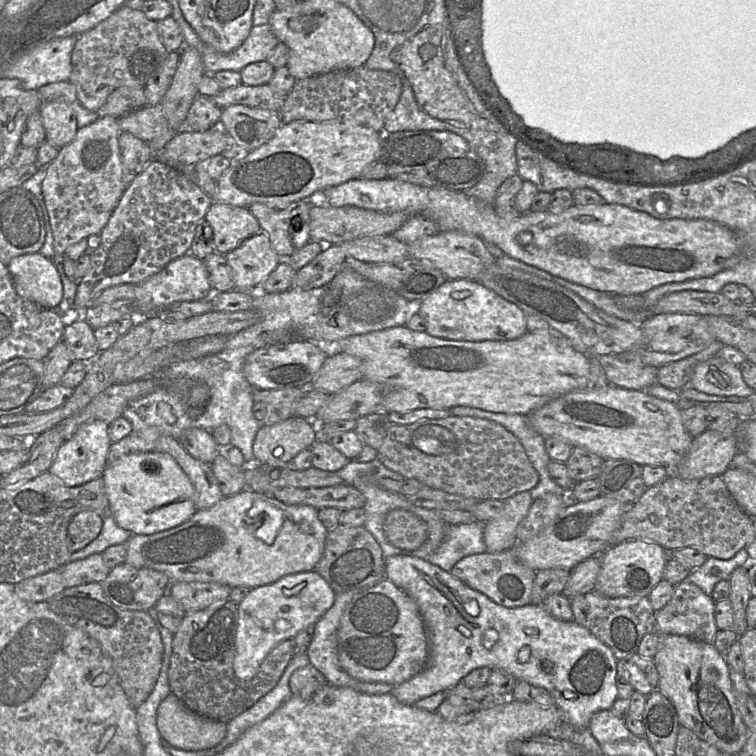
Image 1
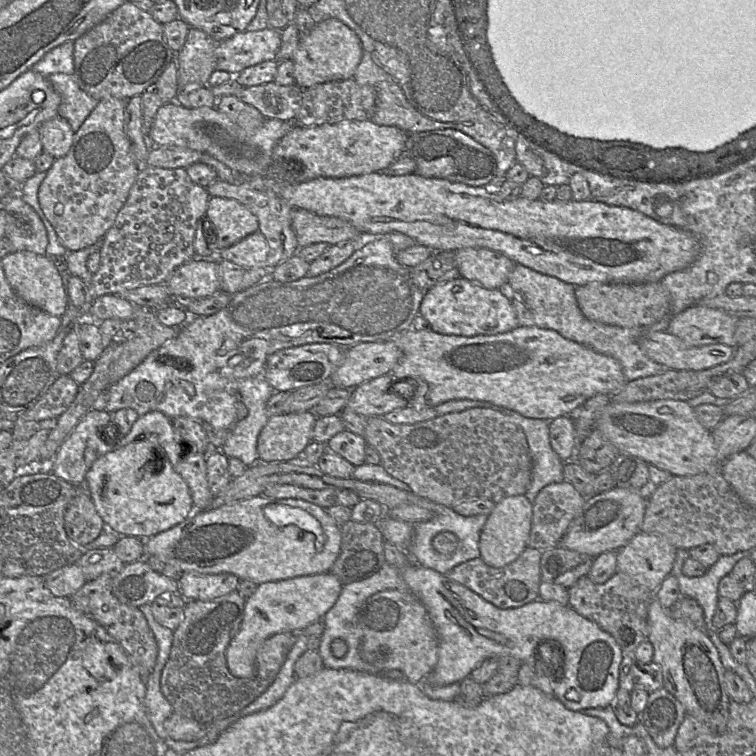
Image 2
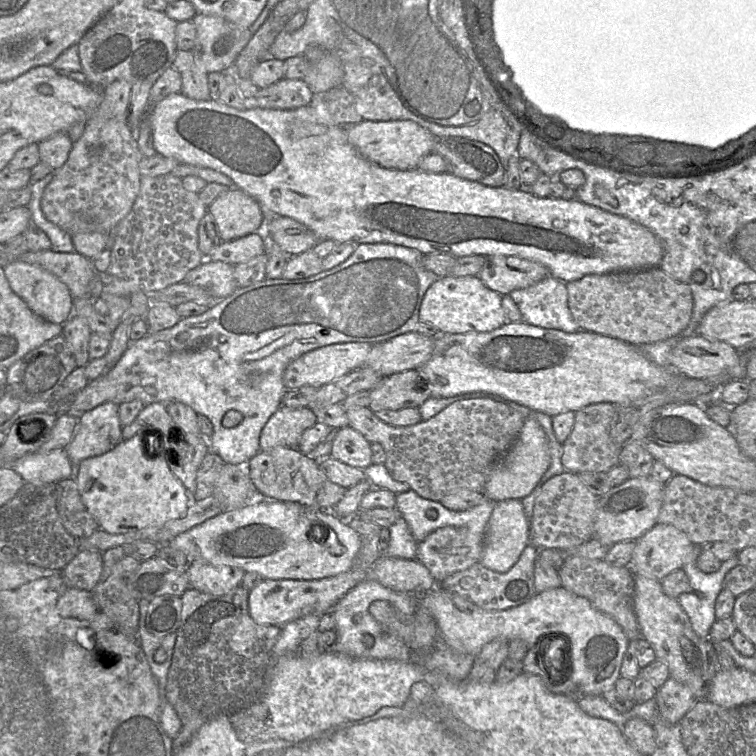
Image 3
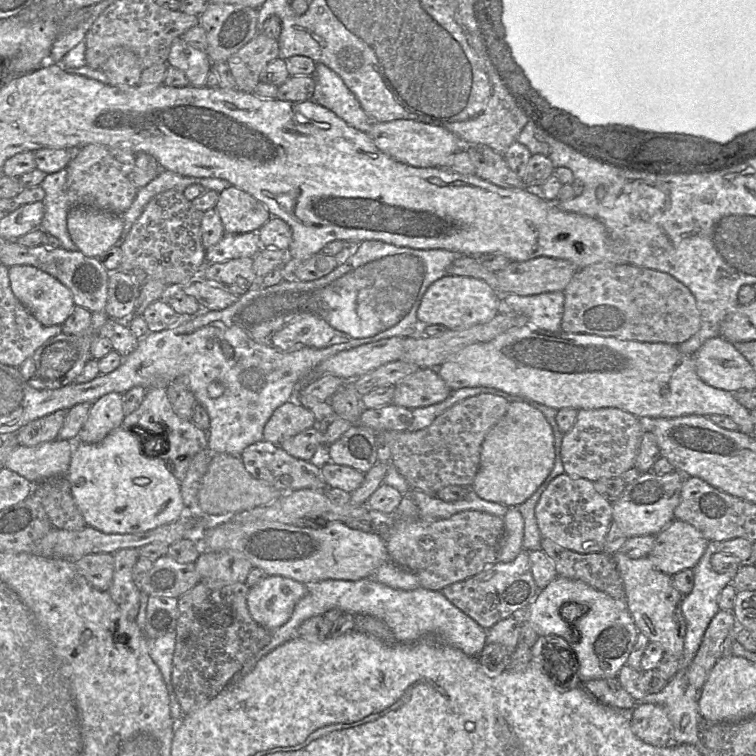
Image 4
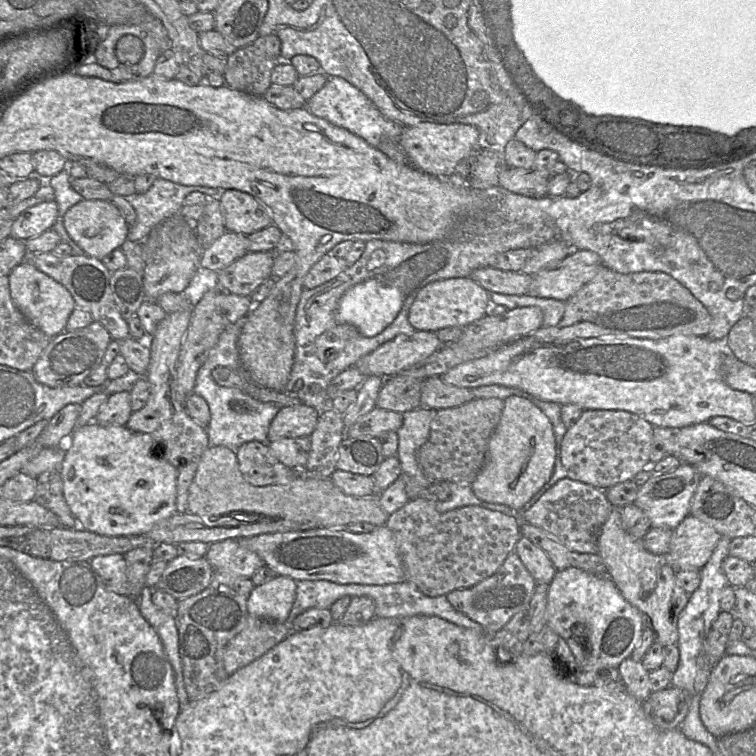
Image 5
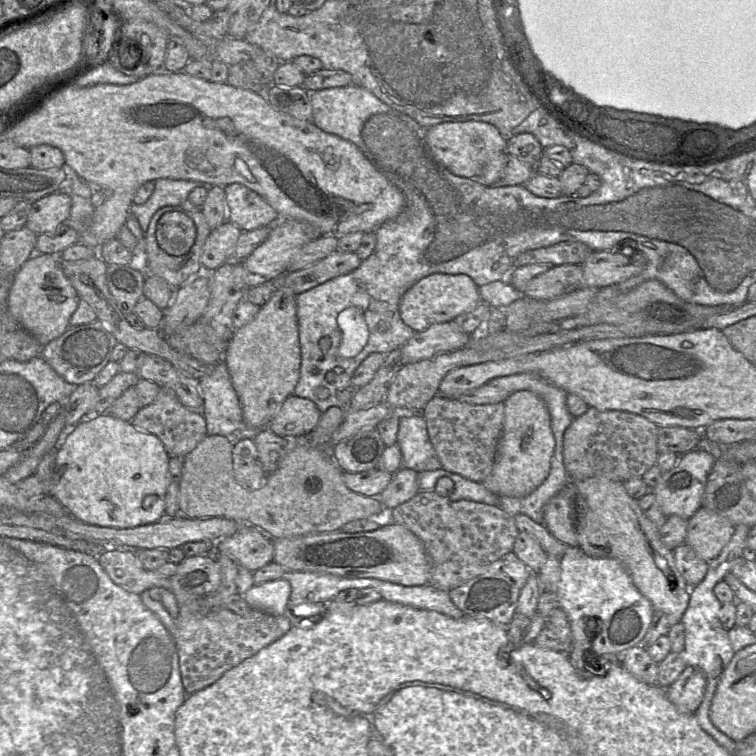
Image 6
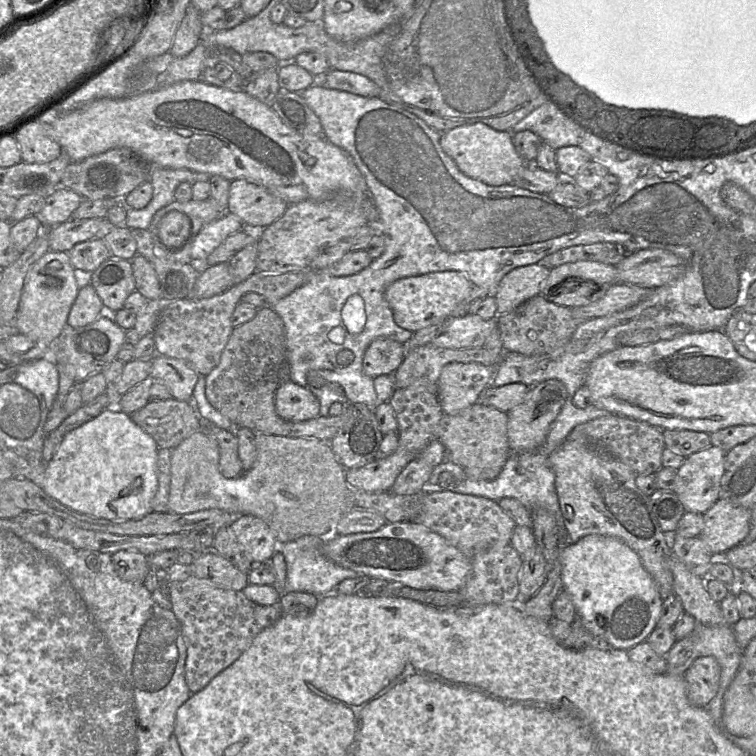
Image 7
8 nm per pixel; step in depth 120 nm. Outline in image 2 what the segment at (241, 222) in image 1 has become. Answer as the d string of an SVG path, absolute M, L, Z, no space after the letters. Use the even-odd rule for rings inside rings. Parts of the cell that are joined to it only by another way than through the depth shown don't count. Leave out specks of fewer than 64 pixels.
M211 197L205 215L216 229L218 251L234 245L259 229L258 218L235 199Z

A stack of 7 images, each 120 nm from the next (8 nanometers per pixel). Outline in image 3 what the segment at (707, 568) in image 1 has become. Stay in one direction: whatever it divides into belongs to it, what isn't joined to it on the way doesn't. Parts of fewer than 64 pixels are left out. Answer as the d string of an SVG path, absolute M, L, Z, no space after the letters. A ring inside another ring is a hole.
M695 545L687 555L682 570L685 571L689 578L691 590L681 594L677 600L680 606L688 615L692 628L695 633L703 638L708 639L711 626L716 621L715 602L720 591L723 589L724 578L726 574L737 565L739 565L738 556L734 556L727 561L722 562L720 568L713 573L704 573L697 567L697 559L703 551L703 545Z

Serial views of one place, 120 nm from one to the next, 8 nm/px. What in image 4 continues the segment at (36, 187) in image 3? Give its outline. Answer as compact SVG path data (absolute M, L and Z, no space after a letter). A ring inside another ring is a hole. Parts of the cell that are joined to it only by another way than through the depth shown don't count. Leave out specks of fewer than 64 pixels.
M66 168L47 174L40 186L45 191L45 198L42 201L45 214L40 228L56 237L60 241L61 248L72 252L78 251L67 229L67 214L75 206L75 199L71 201L68 195Z

